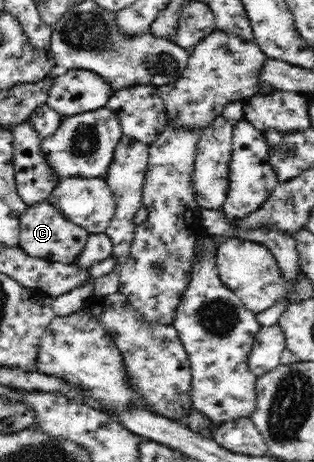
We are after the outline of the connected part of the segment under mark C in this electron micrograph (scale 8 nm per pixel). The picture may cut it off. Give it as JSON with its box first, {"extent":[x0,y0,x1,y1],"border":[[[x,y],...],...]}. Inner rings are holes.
{"extent":[18,200,91,265],"border":[[[45,200],[35,206],[29,206],[27,211],[21,215],[18,246],[21,246],[25,253],[33,258],[65,265],[79,264],[81,252],[91,234],[85,227],[68,221],[52,207],[48,200]]]}

